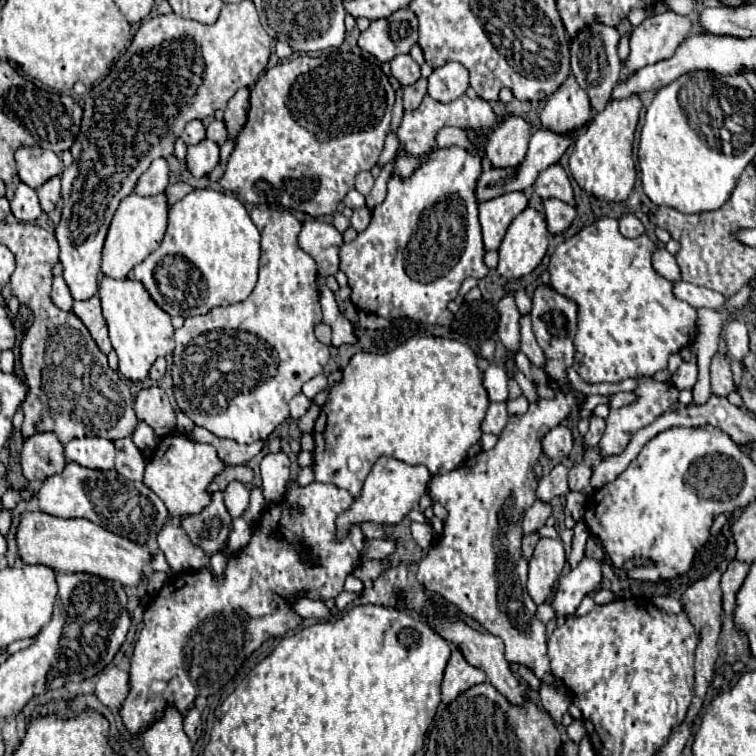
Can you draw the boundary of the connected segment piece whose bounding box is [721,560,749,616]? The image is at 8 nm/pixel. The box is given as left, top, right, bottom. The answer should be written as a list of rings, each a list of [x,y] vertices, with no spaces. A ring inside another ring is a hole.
[[[731,560],[727,570],[723,572],[721,590],[723,590],[723,610],[727,616],[735,612],[735,596],[743,584],[747,572],[749,572],[749,564],[741,562],[741,560]]]

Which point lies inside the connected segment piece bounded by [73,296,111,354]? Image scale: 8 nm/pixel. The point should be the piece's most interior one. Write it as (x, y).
(89, 312)

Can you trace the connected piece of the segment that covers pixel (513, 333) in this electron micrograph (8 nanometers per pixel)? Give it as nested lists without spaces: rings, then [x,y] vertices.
[[[507,292],[499,304],[497,304],[497,312],[499,312],[499,338],[503,342],[503,346],[511,352],[511,354],[517,354],[519,352],[519,340],[521,340],[521,334],[519,334],[519,310],[515,303],[513,293]]]

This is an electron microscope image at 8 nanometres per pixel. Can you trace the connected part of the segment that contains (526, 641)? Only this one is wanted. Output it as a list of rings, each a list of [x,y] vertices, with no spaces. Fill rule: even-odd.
[[[549,380],[555,396],[551,400],[539,398],[537,402],[529,404],[529,410],[523,416],[509,416],[507,426],[499,434],[497,446],[491,450],[481,450],[479,454],[467,458],[459,468],[449,474],[437,474],[429,480],[427,492],[433,502],[439,502],[447,510],[447,522],[443,526],[445,534],[435,546],[429,550],[427,558],[417,566],[419,582],[443,596],[445,602],[457,606],[463,614],[473,616],[483,624],[483,628],[495,636],[499,636],[505,644],[505,658],[509,662],[519,662],[529,666],[529,670],[547,686],[553,686],[555,678],[549,668],[547,658],[547,636],[545,624],[537,618],[537,606],[533,604],[531,596],[527,594],[527,562],[521,558],[521,516],[523,512],[535,502],[537,490],[537,476],[533,472],[539,456],[543,454],[541,442],[545,434],[559,426],[571,412],[581,408],[585,402],[585,394],[577,388],[565,392],[565,388],[557,380]]]

